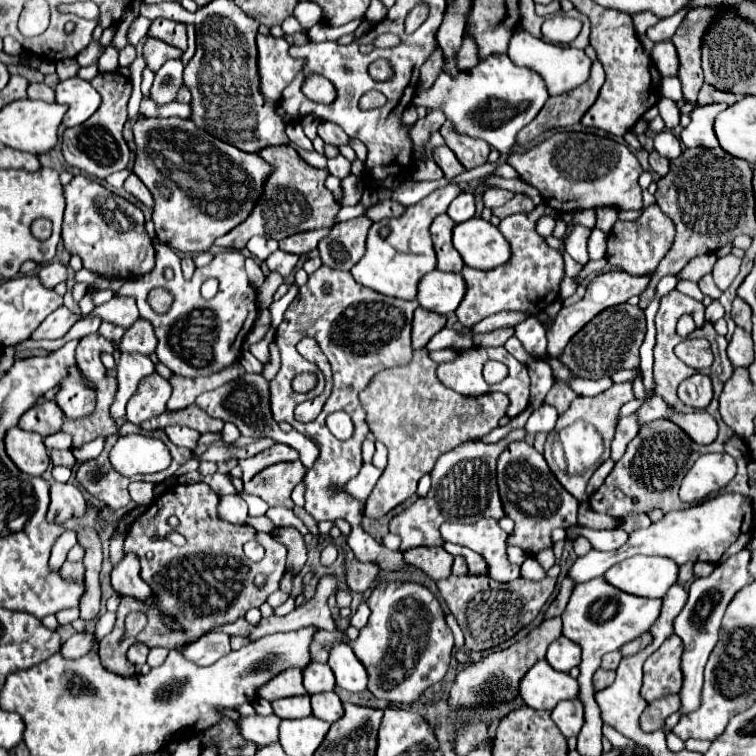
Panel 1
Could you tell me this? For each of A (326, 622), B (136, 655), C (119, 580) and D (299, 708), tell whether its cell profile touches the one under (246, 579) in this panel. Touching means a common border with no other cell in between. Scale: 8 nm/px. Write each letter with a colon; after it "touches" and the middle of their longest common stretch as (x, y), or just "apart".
A: touches (225, 623)
B: touches (131, 647)
C: touches (143, 580)
D: apart

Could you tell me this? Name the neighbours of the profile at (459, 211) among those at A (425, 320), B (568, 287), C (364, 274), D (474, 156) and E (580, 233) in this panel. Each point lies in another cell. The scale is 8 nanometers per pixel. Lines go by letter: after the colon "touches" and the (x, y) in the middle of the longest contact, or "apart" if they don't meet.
A: apart
B: apart
C: touches (452, 200)
D: apart
E: apart

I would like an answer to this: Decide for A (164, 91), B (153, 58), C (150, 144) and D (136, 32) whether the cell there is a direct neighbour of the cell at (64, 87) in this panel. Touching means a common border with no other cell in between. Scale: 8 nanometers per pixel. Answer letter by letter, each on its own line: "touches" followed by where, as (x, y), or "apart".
A: apart
B: apart
C: apart
D: apart

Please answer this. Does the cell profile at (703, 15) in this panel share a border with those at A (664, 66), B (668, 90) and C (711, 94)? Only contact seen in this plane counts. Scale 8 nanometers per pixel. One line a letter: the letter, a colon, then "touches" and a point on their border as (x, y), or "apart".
A: touches (677, 56)
B: touches (680, 87)
C: touches (697, 93)

